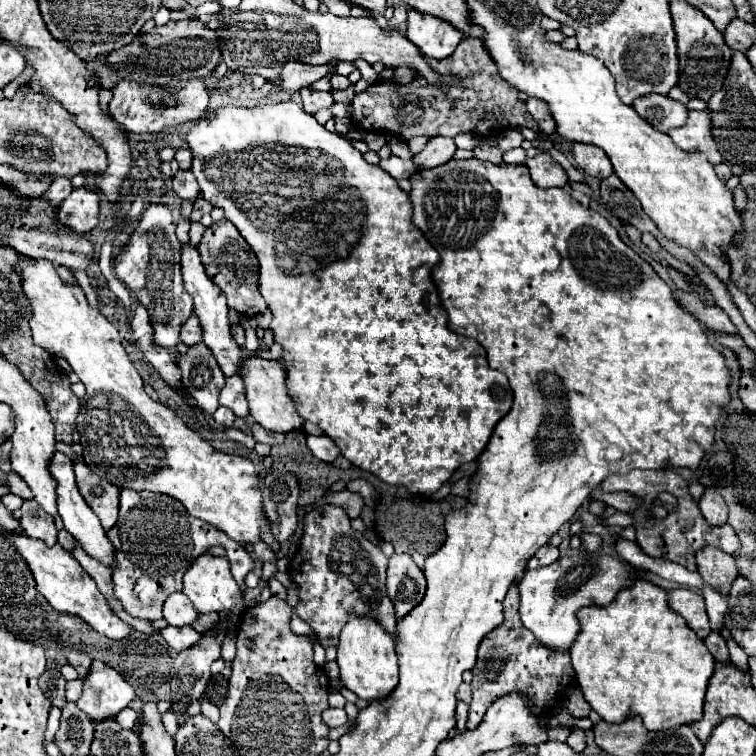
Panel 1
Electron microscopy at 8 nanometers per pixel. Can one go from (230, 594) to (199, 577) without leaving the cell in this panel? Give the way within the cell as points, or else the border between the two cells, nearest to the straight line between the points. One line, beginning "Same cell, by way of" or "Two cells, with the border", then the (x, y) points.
Same cell, by way of (211, 581)

